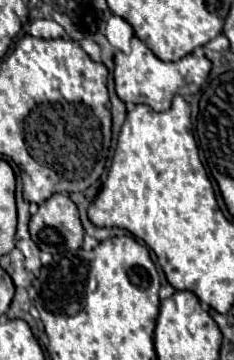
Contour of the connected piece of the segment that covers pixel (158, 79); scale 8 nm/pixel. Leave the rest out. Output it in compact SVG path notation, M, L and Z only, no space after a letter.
M132 38L130 52L116 52L114 64L116 64L114 82L116 82L118 98L126 104L148 104L156 112L168 110L176 94L180 96L196 94L204 84L204 80L208 78L212 66L212 62L206 56L198 58L194 54L188 54L176 62L164 62L156 58L152 50L146 48L146 44L142 44L138 38Z

